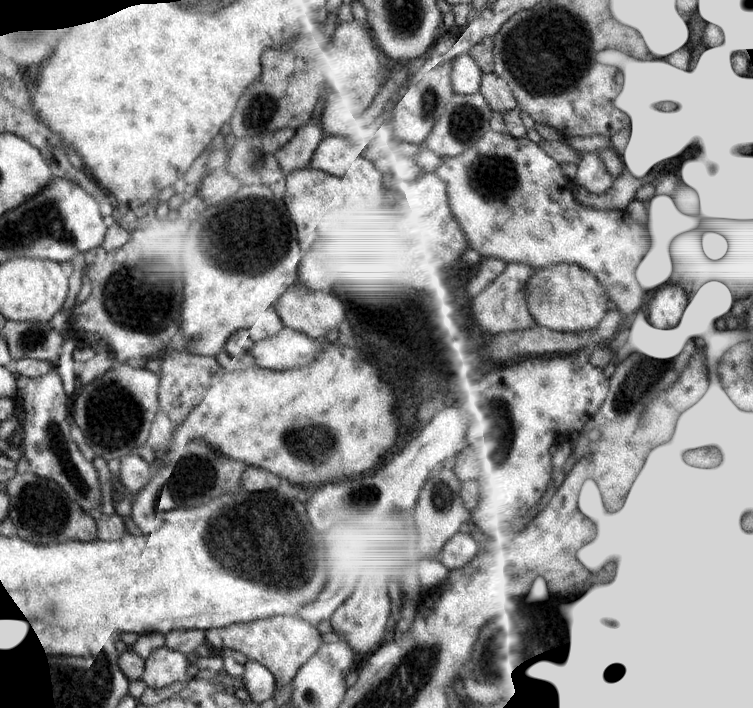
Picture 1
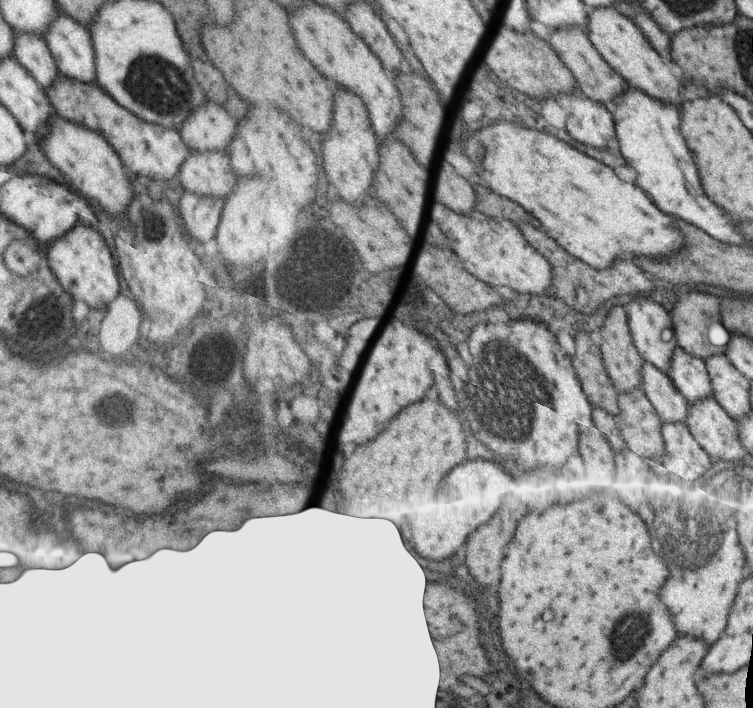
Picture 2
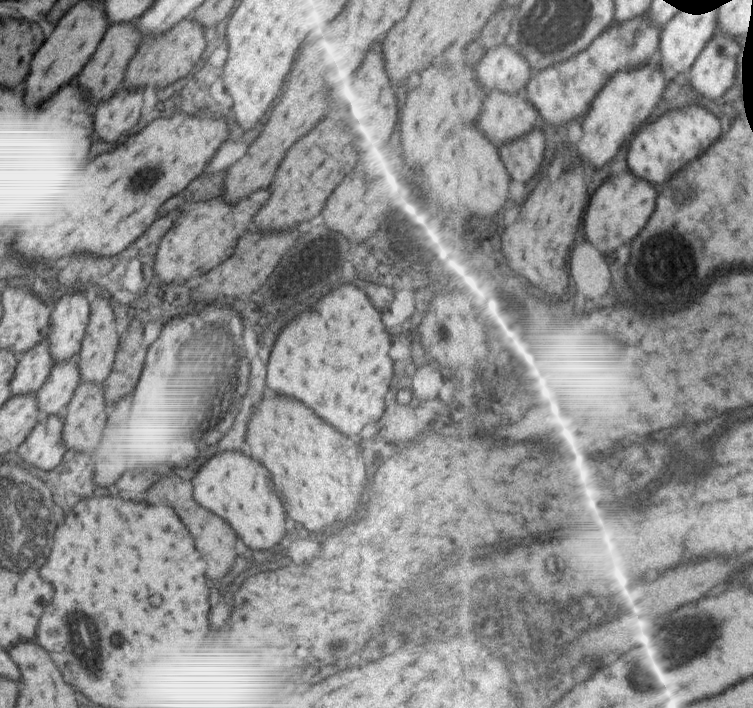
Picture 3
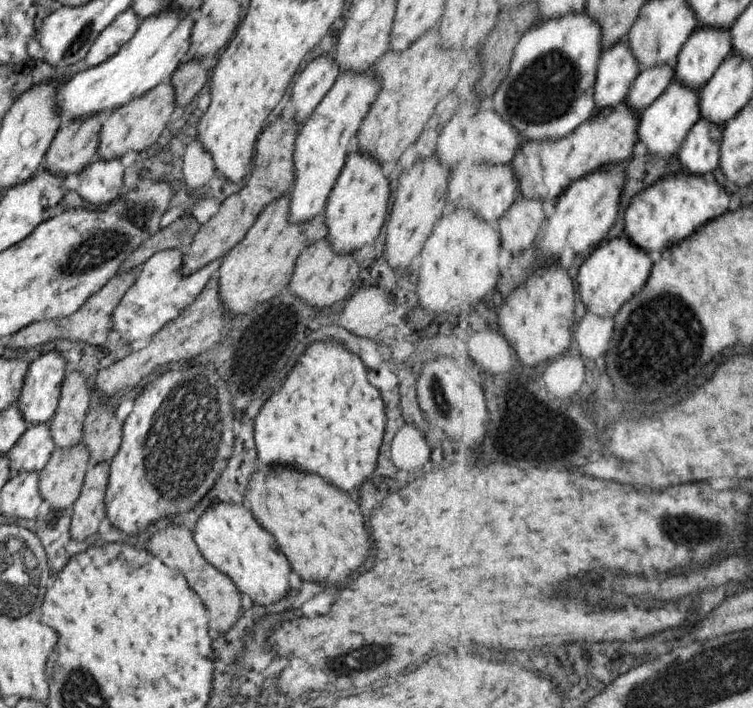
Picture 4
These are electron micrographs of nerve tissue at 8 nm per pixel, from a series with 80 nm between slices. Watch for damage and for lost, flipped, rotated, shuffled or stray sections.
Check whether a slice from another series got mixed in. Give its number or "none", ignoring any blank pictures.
1

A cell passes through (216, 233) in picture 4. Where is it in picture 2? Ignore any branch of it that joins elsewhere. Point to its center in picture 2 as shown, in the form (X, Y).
(427, 132)

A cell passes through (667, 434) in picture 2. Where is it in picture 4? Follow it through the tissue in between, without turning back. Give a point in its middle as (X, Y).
(20, 498)

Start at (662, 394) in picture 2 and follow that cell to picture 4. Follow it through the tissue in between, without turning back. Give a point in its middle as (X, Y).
(31, 451)

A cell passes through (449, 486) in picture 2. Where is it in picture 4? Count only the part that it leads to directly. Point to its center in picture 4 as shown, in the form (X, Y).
(226, 535)

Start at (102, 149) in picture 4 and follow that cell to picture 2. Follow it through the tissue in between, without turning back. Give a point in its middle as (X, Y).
(524, 62)

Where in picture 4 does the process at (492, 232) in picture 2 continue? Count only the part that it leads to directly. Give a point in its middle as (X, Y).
(161, 291)

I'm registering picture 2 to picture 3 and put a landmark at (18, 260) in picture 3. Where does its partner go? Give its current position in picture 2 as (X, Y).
(705, 274)

